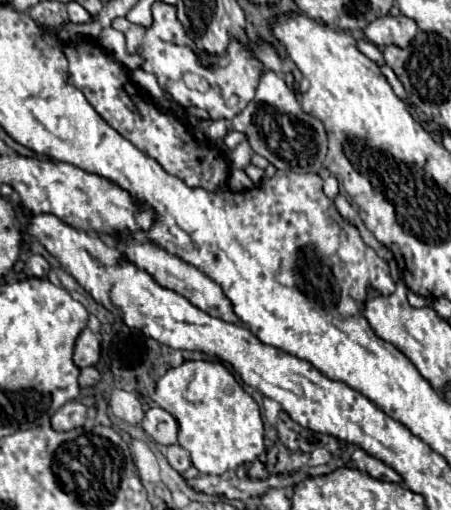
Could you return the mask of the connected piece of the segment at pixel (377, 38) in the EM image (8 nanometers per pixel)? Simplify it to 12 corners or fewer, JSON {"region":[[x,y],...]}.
{"region":[[379,16],[363,30],[375,46],[405,48],[417,24],[407,16]]}

